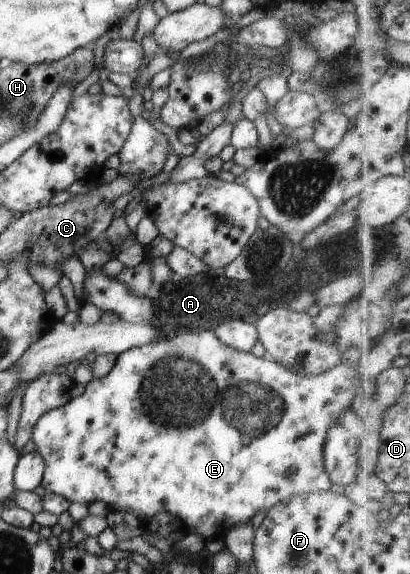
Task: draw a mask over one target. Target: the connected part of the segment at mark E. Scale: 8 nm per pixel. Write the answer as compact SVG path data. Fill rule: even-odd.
M211 330L176 334L171 338L163 338L153 343L132 347L116 356L110 372L99 379L91 379L85 384L82 394L75 396L59 407L45 412L31 430L31 440L35 451L41 456L45 467L40 486L45 492L63 496L69 502L94 501L104 502L110 511L142 514L146 518L166 512L179 520L185 530L206 538L222 539L223 534L238 523L250 521L257 511L267 511L276 503L288 500L294 495L313 492L324 492L330 488L330 480L324 472L323 442L326 429L344 410L356 407L360 403L362 386L371 383L361 382L361 373L356 370L355 362L342 362L321 372L319 375L301 376L285 369L276 361L265 357L256 357L250 351L241 351L220 342Z

